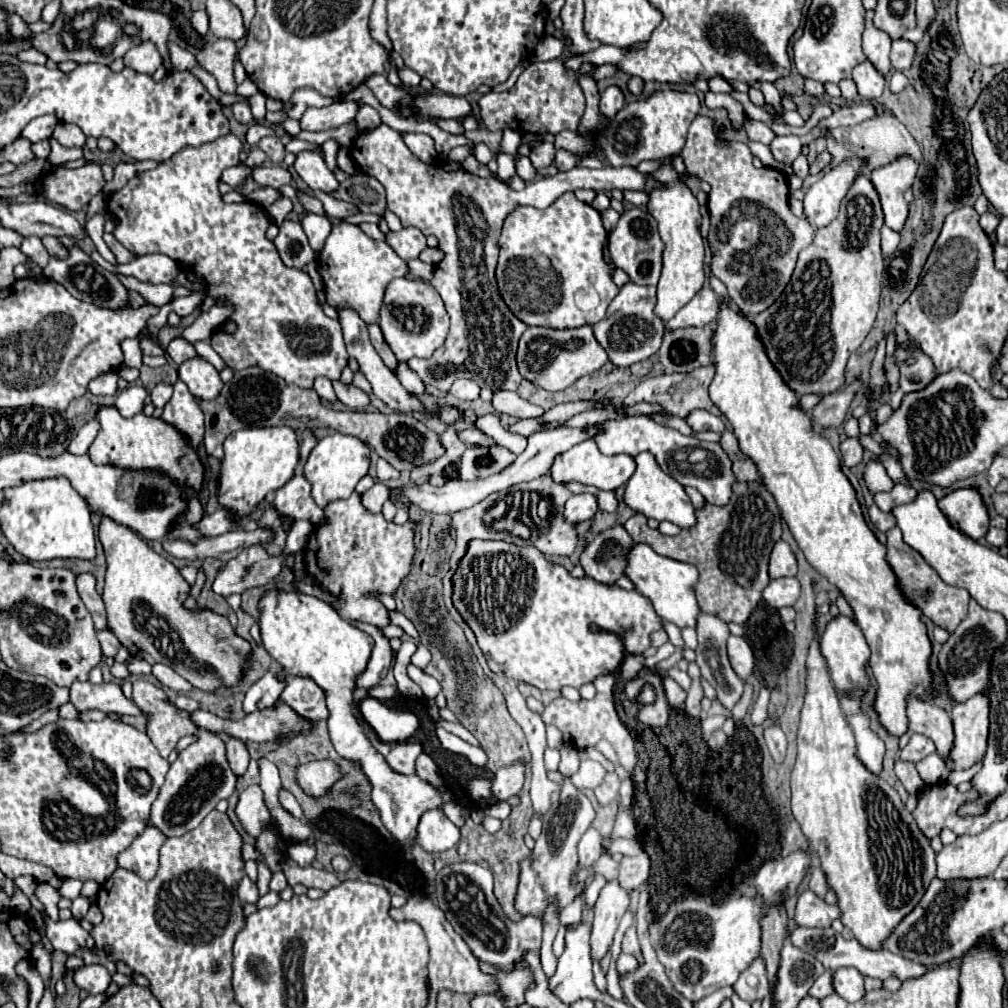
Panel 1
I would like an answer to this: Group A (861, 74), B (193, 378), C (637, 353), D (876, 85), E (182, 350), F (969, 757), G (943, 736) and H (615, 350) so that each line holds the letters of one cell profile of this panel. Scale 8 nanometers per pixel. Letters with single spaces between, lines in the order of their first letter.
A D
B
C H
E
F
G

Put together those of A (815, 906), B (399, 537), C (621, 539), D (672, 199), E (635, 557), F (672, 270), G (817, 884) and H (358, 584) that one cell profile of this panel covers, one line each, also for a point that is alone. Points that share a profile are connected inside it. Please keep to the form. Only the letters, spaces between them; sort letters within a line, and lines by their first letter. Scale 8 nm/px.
A
B H
C
D F
E
G

